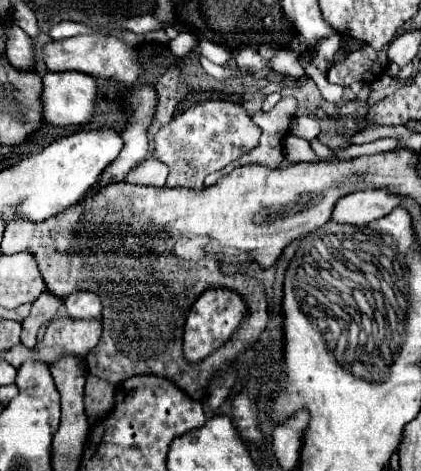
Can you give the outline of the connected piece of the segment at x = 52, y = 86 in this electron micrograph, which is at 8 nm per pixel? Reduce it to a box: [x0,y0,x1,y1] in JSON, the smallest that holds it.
[43,72,97,126]

